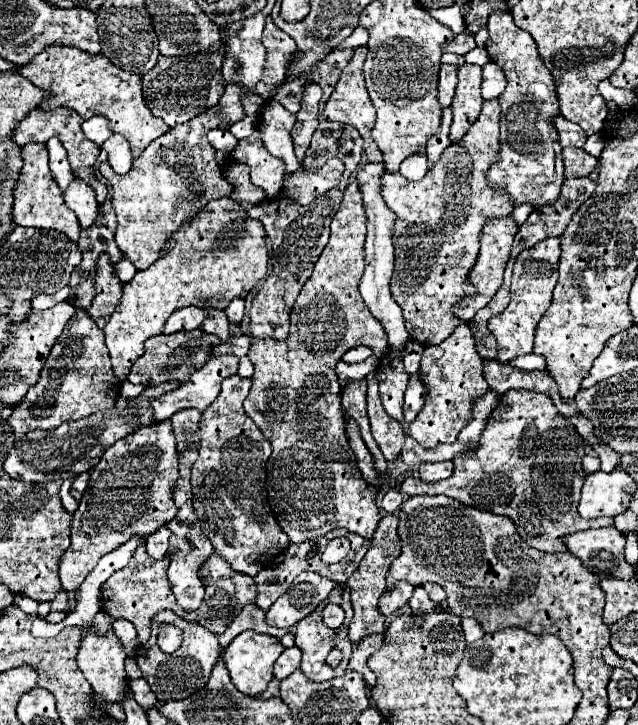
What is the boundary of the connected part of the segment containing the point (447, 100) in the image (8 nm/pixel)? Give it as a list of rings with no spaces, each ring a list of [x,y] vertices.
[[[442,65],[440,67],[440,81],[438,81],[438,101],[442,107],[450,107],[454,99],[454,89],[456,89],[456,67],[454,65]]]

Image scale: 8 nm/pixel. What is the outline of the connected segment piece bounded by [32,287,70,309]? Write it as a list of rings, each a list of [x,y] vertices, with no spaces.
[[[64,287],[64,289],[60,289],[60,291],[54,293],[54,295],[38,295],[38,297],[32,297],[32,307],[34,307],[34,309],[52,309],[56,303],[66,301],[68,293],[70,293],[70,289]]]

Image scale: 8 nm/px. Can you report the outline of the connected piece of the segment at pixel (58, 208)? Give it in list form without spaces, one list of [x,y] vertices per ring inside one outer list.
[[[28,143],[20,149],[20,157],[24,161],[18,183],[14,187],[14,205],[12,205],[12,221],[22,227],[36,227],[36,229],[56,229],[68,235],[72,241],[78,241],[80,223],[74,211],[64,205],[64,193],[60,191],[52,171],[48,167],[48,149],[44,143]]]

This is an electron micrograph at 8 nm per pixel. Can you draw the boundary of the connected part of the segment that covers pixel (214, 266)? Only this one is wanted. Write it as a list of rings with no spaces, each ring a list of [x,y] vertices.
[[[230,197],[210,201],[188,225],[180,227],[178,233],[172,235],[172,241],[166,245],[160,261],[156,261],[154,265],[150,265],[144,271],[138,271],[136,277],[124,285],[122,297],[120,297],[114,313],[110,315],[106,327],[102,329],[106,335],[106,347],[110,351],[114,375],[120,381],[126,381],[130,367],[144,353],[144,341],[148,337],[160,335],[166,319],[176,309],[188,307],[188,305],[226,309],[234,297],[246,297],[248,291],[266,275],[270,257],[268,257],[264,239],[266,239],[264,227],[260,223],[256,223],[254,219],[250,219],[246,209],[238,201],[232,201]]]

